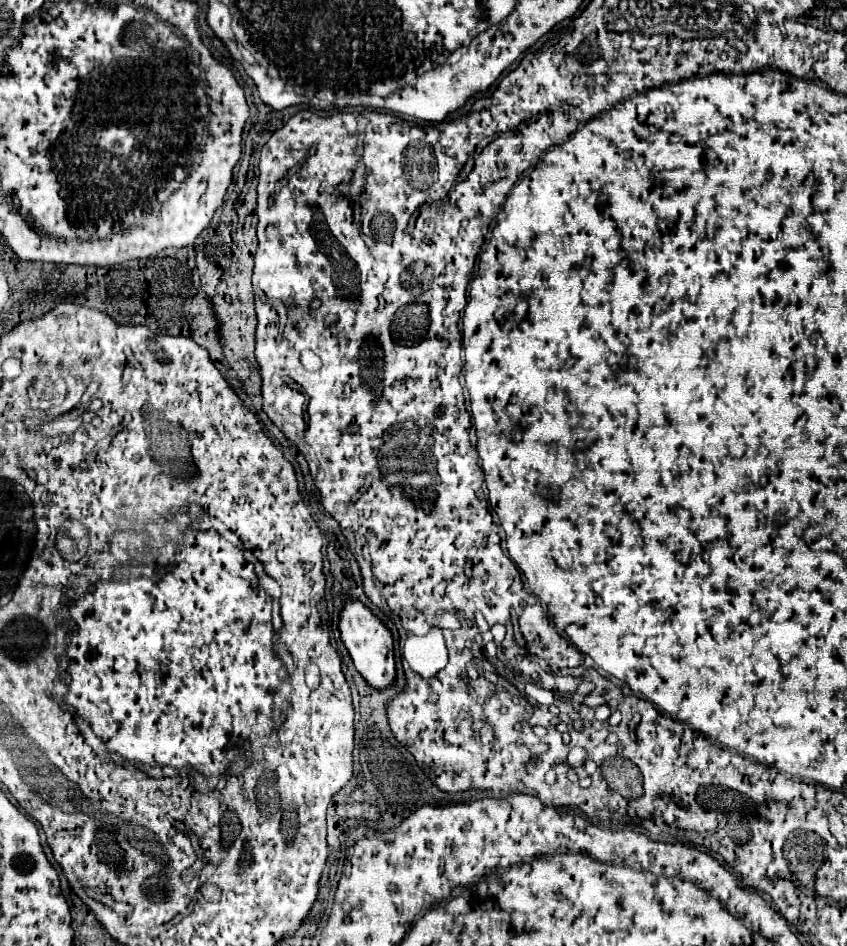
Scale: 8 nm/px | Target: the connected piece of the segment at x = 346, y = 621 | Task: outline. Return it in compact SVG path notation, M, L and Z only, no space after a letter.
M348 601L342 615L338 629L342 633L342 641L354 661L356 671L364 677L364 681L378 691L384 691L396 683L396 663L394 663L394 651L392 651L392 635L384 627L384 623L370 613L362 603Z

